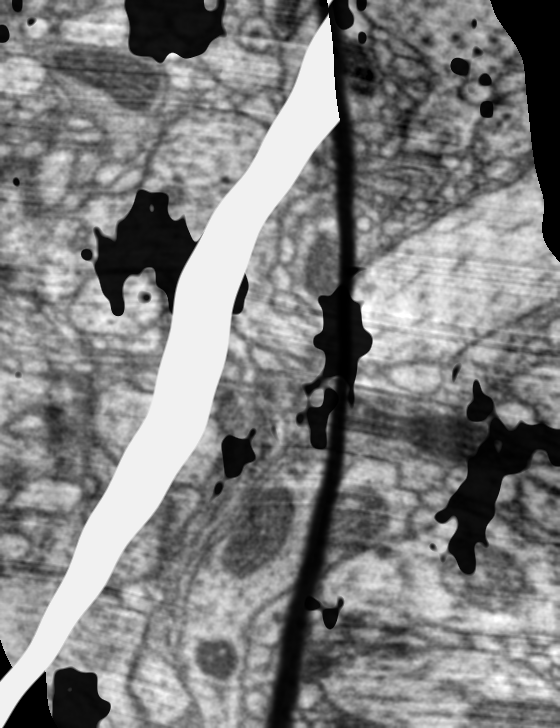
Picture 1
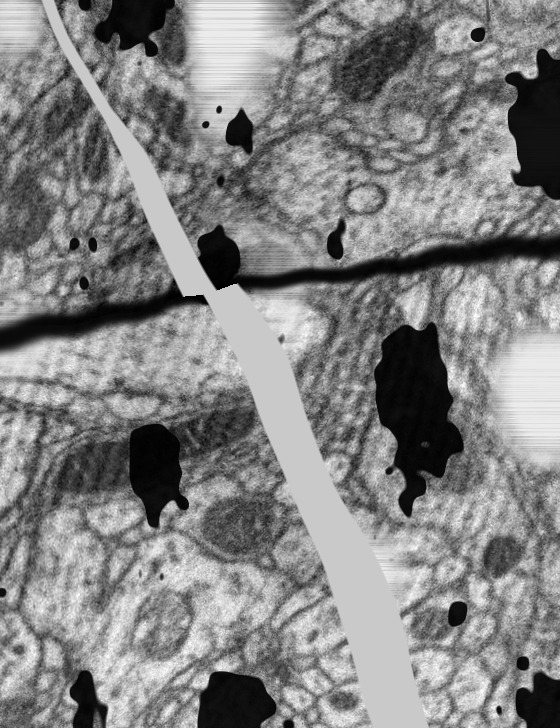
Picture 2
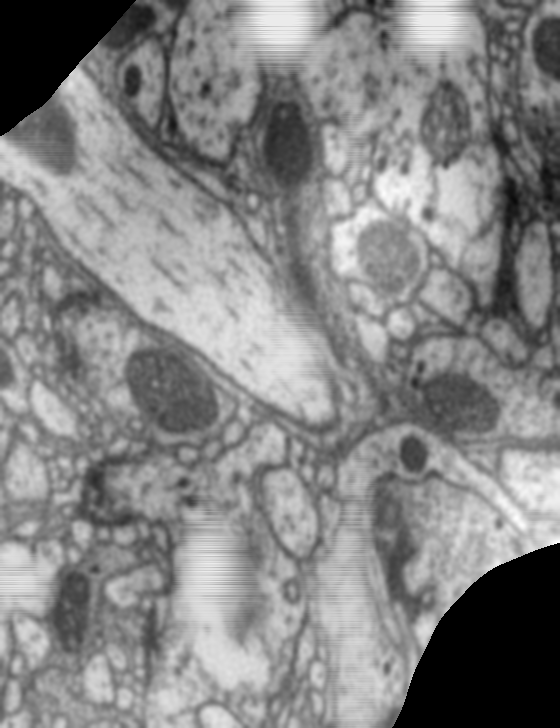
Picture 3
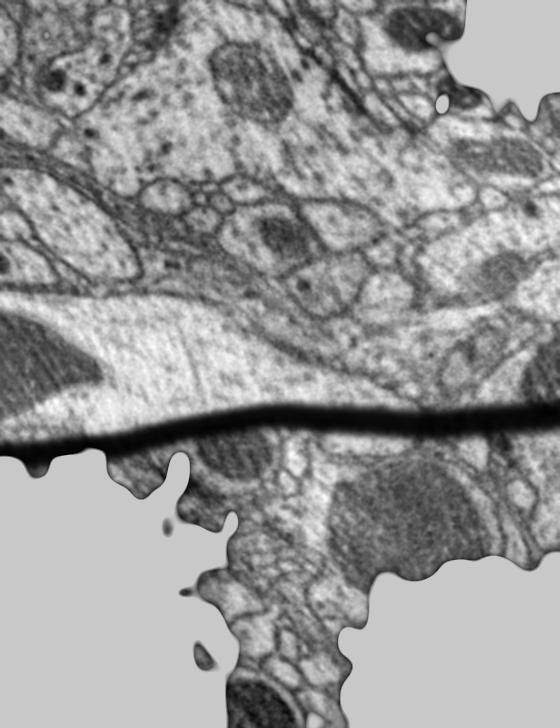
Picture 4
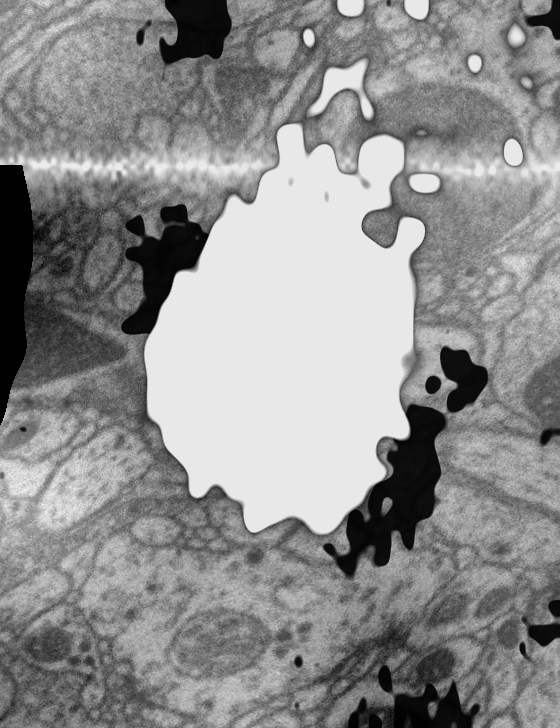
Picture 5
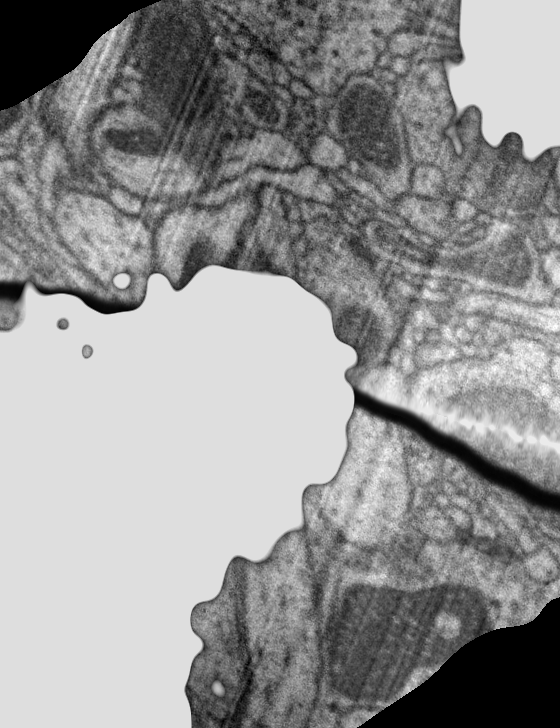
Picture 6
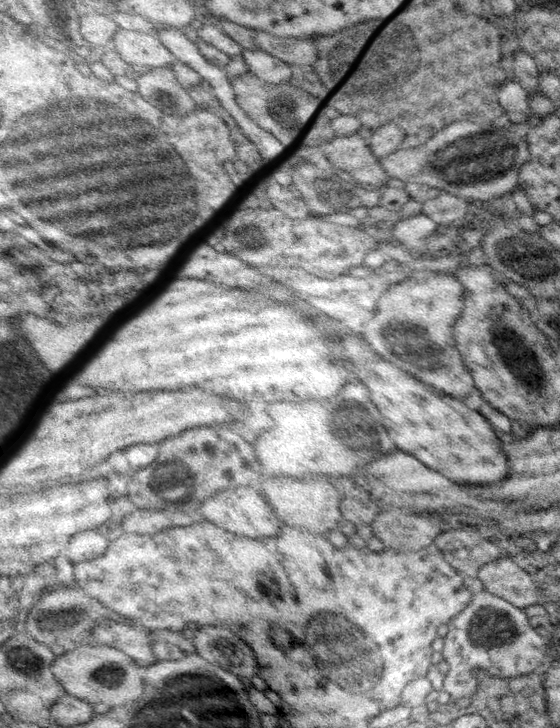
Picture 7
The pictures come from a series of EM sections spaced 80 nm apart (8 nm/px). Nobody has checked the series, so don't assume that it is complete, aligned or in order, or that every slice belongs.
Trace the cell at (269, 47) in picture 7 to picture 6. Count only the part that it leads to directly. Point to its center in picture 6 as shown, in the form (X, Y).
(557, 231)

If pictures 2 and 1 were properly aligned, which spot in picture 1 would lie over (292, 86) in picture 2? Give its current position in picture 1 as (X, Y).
(193, 71)

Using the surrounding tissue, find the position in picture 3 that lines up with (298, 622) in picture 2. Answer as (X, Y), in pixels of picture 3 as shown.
(516, 260)

